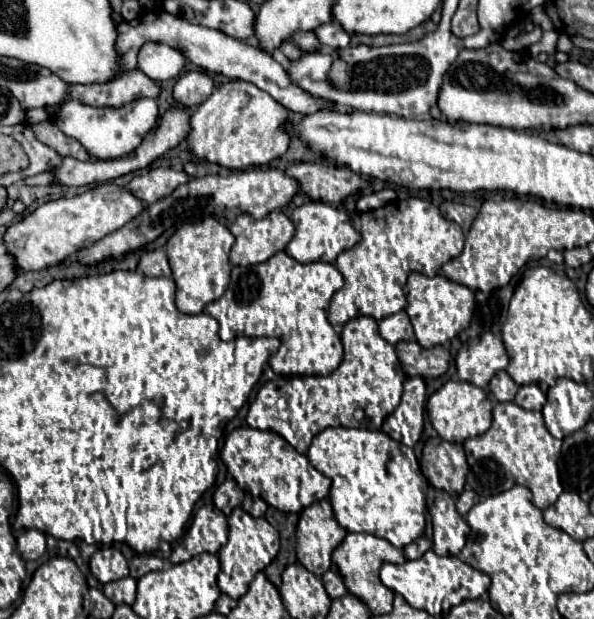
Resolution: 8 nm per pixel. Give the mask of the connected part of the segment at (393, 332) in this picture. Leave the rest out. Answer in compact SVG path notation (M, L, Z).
M399 311L395 315L389 315L379 321L379 333L383 339L387 339L391 345L397 345L399 341L411 341L415 339L411 321L405 311Z

